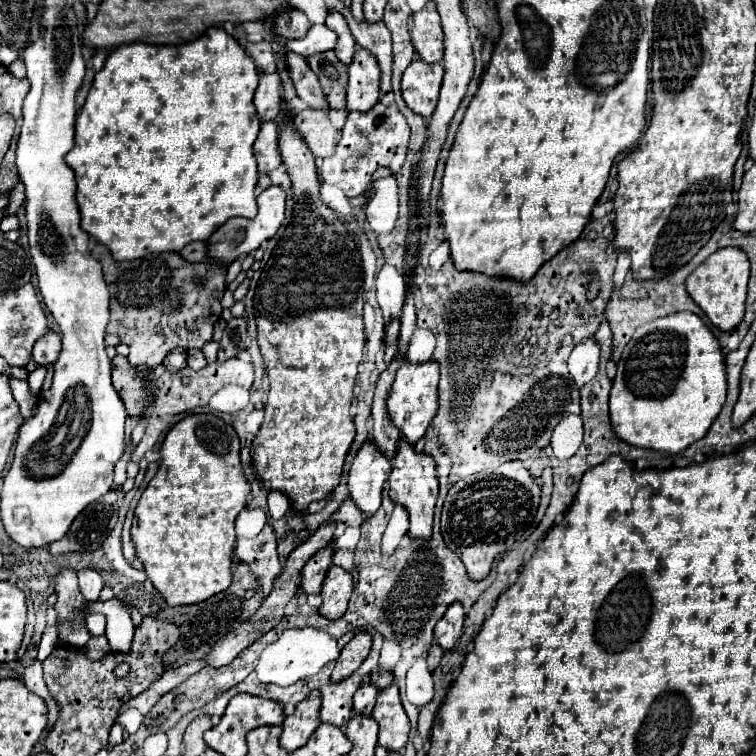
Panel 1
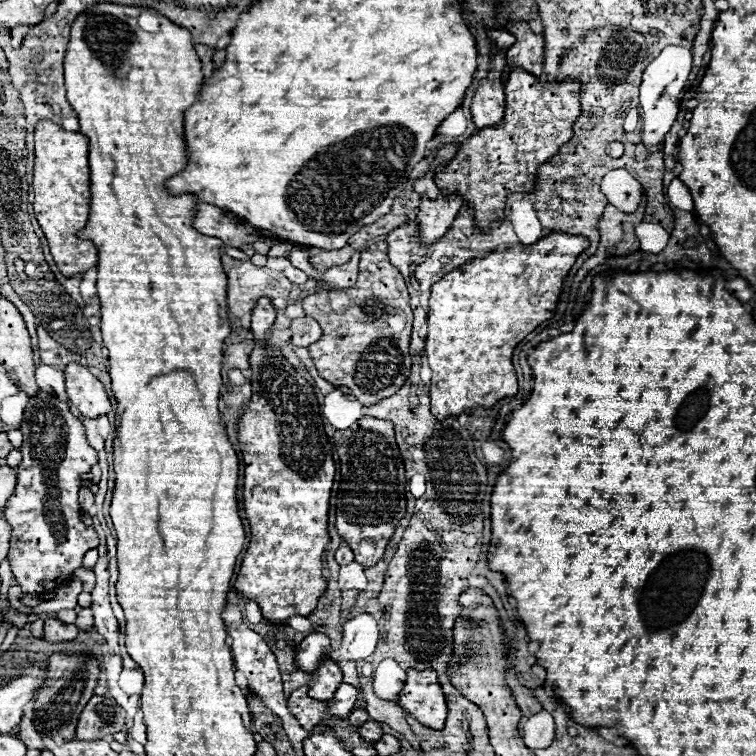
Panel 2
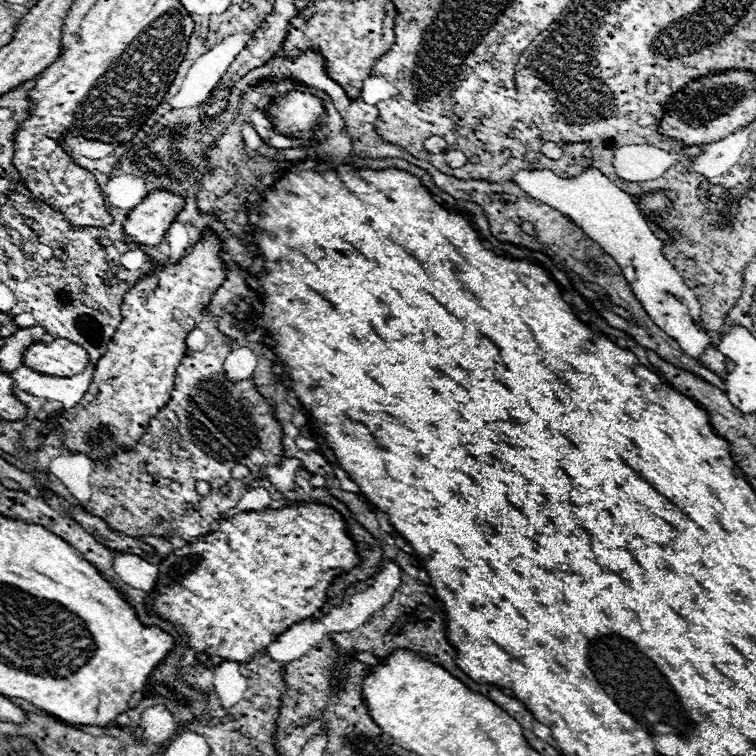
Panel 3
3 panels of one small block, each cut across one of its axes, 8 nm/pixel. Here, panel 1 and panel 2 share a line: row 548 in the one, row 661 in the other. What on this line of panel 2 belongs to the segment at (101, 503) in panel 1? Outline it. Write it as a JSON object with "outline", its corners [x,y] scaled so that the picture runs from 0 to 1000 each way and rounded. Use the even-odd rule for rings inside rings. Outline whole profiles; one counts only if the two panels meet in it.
{"outline":[[[69,865],[63,873],[63,902],[45,926],[45,960],[50,968],[66,976],[98,979],[103,947],[122,923],[122,913],[132,897],[132,881],[127,870],[111,865]]]}

